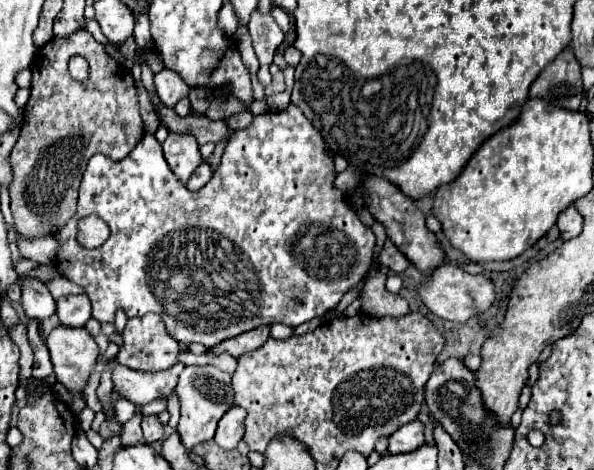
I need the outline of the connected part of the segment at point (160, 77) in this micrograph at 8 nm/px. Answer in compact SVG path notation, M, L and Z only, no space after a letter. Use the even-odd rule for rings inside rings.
M162 70L154 76L154 86L158 92L158 98L162 100L162 104L166 104L168 108L174 108L174 104L186 96L190 92L190 88L186 86L186 82L172 70Z

